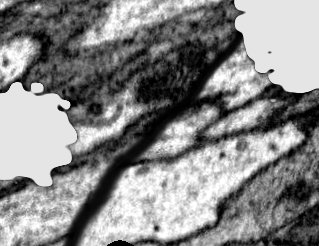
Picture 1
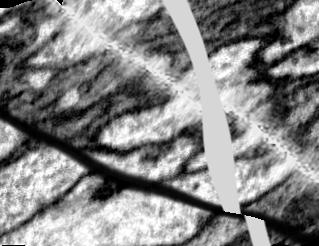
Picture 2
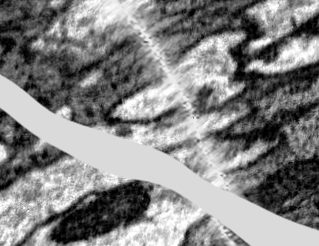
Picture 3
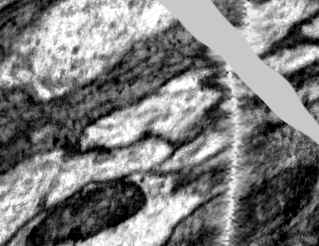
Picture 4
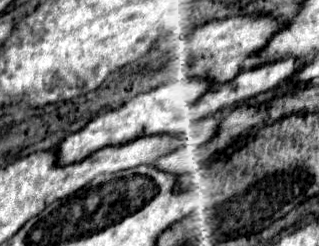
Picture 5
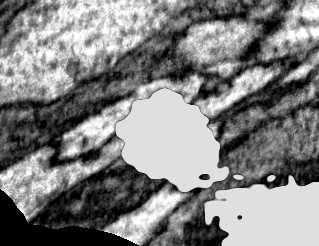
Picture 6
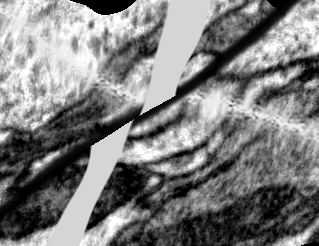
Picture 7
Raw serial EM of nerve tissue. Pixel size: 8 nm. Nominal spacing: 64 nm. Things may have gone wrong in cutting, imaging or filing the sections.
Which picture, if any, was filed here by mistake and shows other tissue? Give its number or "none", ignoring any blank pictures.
none

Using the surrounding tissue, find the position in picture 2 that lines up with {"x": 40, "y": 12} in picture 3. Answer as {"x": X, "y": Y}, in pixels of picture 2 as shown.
{"x": 18, "y": 40}

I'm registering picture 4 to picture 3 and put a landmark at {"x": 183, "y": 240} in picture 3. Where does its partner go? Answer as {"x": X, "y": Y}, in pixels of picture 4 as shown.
{"x": 172, "y": 241}

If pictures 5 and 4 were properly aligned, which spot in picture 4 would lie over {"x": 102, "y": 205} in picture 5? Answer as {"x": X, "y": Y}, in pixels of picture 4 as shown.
{"x": 93, "y": 210}

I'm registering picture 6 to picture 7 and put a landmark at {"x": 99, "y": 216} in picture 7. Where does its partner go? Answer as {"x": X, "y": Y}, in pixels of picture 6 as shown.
{"x": 116, "y": 213}

